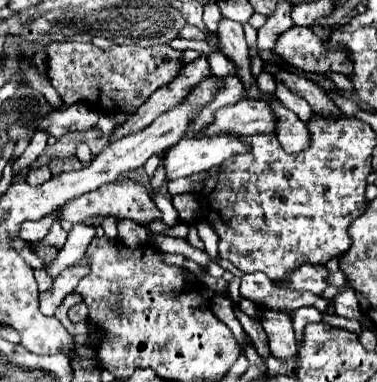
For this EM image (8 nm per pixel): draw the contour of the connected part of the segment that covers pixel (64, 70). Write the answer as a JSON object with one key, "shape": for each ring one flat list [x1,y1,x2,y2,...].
{"shape":[[53,41,43,51,47,53,47,77,67,105,85,101,109,111,135,111,153,91,175,79,181,67,181,53,169,45,153,45,147,49,139,45,115,45,111,49,99,49,93,43]]}

